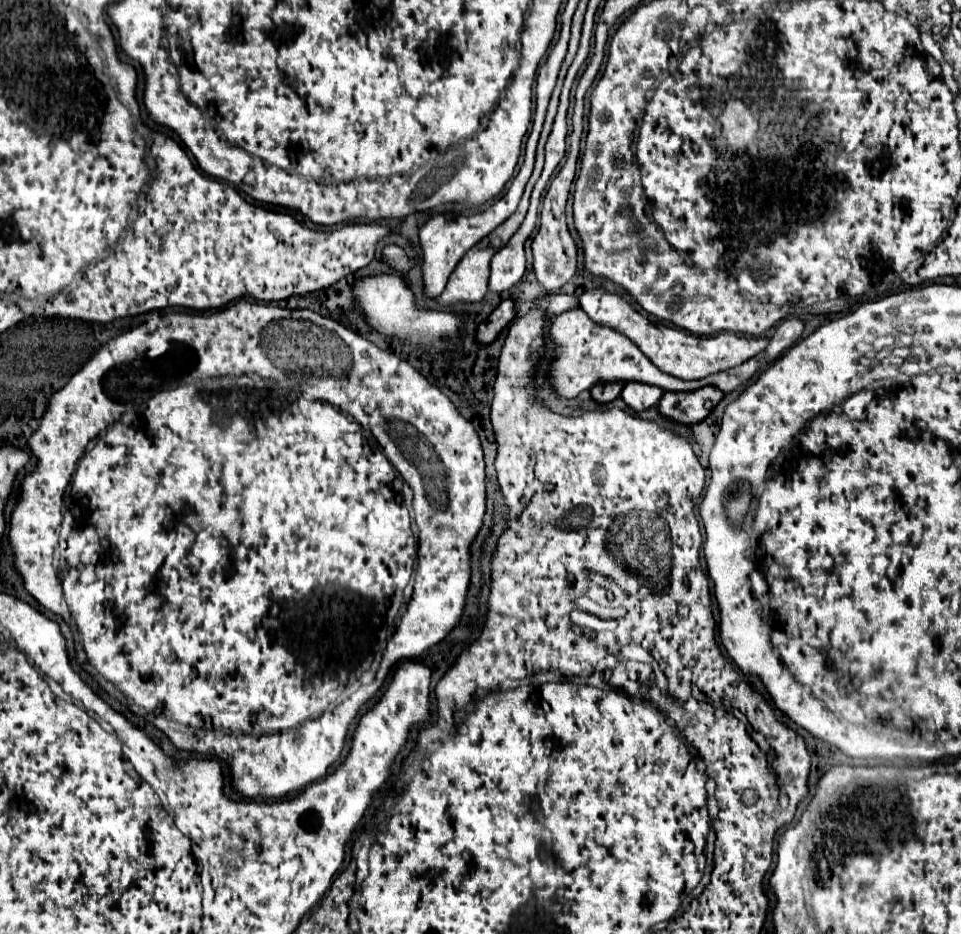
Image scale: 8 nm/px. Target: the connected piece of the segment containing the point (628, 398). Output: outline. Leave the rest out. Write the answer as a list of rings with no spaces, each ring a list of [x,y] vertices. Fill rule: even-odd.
[[[628,382],[622,390],[622,398],[624,402],[634,410],[634,412],[642,412],[646,408],[650,408],[652,404],[656,404],[662,398],[662,390],[658,390],[658,386],[652,384],[644,384],[644,382]]]

